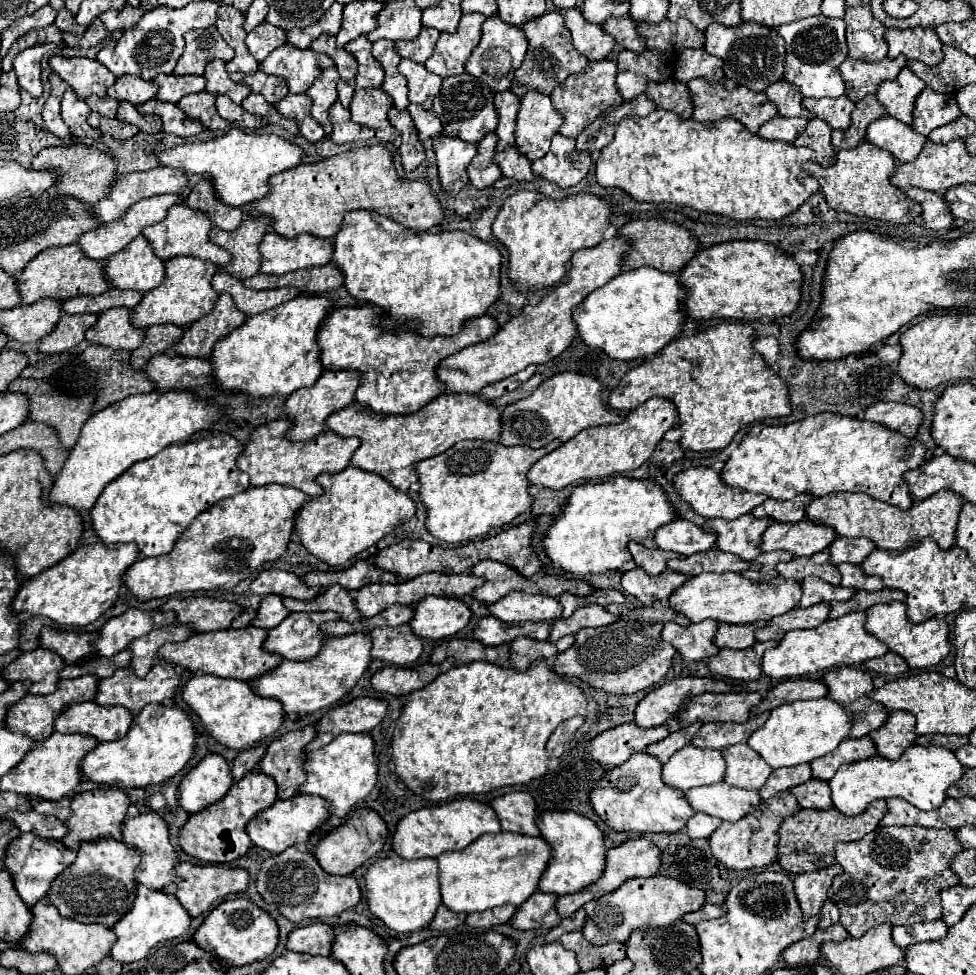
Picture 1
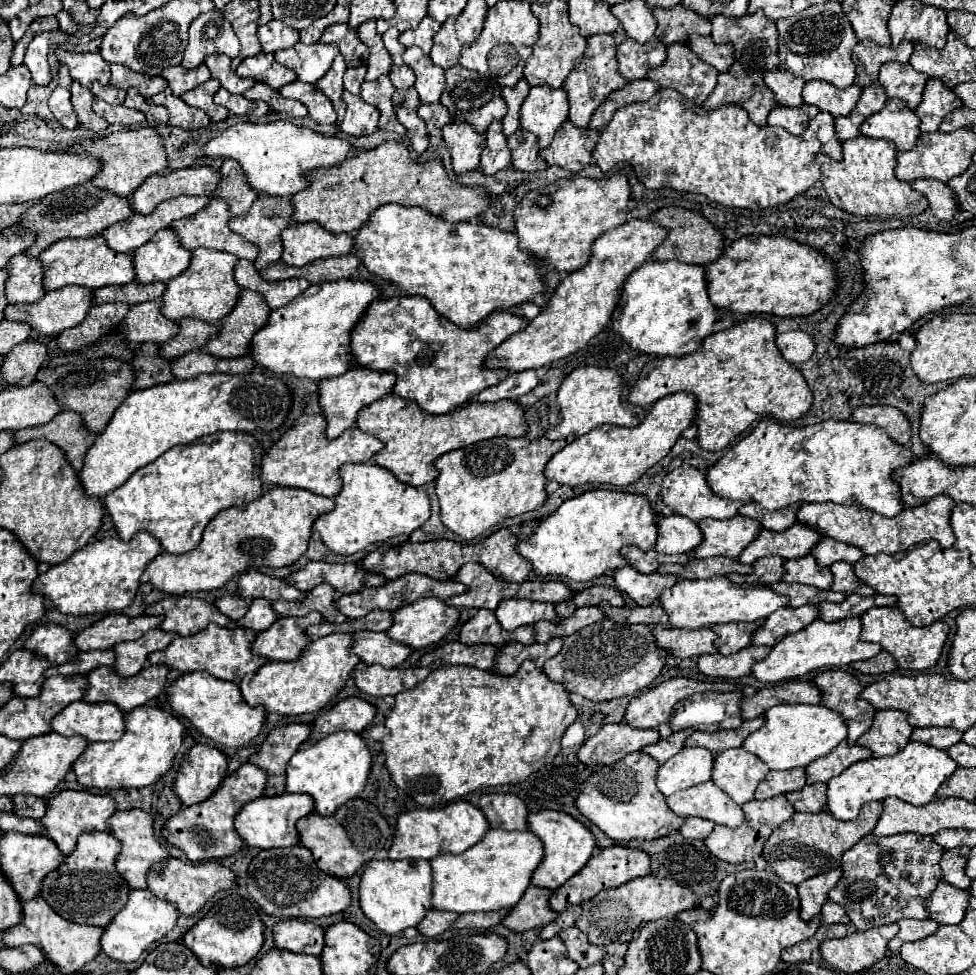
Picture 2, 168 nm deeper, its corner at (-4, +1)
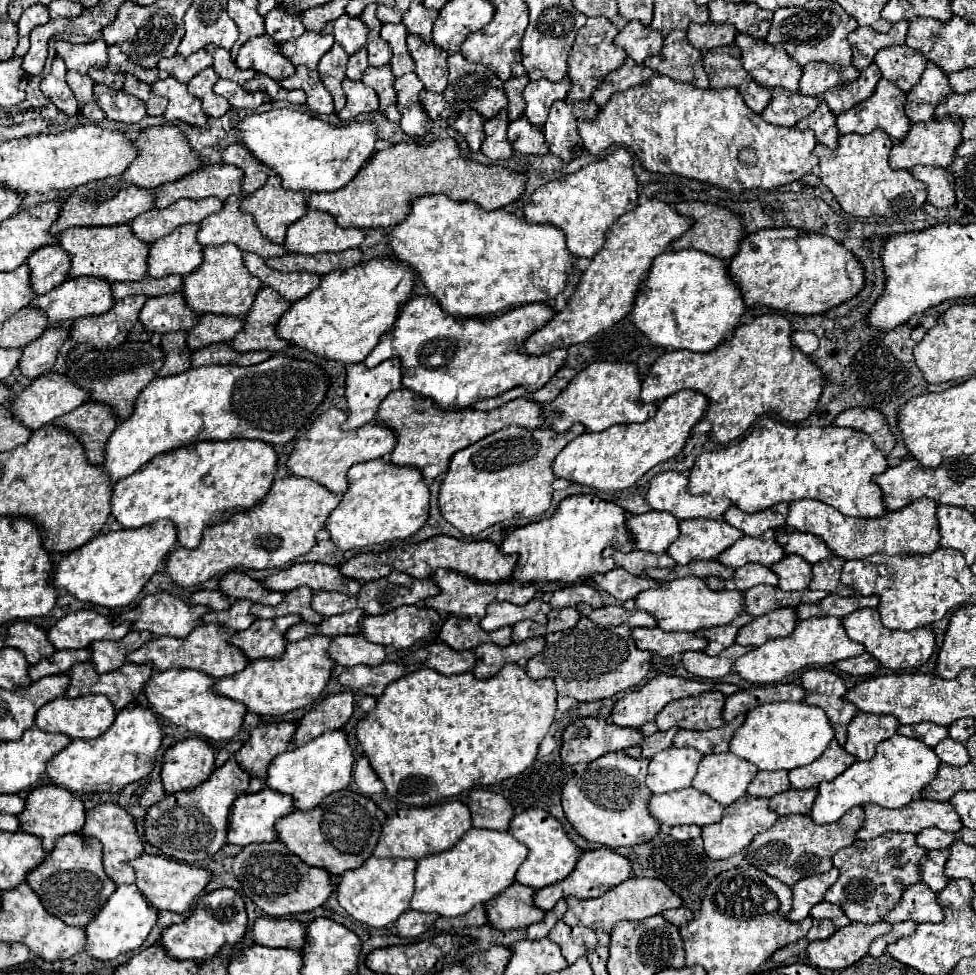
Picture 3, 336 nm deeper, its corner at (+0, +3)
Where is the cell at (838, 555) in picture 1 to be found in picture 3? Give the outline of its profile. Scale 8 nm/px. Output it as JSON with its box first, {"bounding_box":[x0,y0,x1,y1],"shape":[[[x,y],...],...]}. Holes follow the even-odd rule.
{"bounding_box":[778,530,834,564],"shape":[[[794,530],[792,534],[780,534],[778,540],[782,540],[780,544],[786,550],[786,554],[798,554],[810,564],[818,564],[820,560],[834,556],[834,552],[830,552],[830,548],[818,536],[804,534],[798,530]]]}

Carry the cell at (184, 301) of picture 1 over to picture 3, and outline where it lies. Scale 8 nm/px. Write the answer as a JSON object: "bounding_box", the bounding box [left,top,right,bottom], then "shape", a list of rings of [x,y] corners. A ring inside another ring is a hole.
{"bounding_box":[182,244,260,316],"shape":[[[222,244],[222,246],[204,246],[204,260],[202,264],[184,276],[182,294],[186,300],[186,306],[194,310],[196,314],[222,314],[222,316],[244,316],[256,292],[260,290],[260,280],[250,276],[242,264],[242,252],[234,248],[234,244]]]}

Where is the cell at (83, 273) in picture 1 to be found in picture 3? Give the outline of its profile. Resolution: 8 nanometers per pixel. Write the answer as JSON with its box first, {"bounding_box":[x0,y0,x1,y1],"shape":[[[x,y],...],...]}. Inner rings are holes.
{"bounding_box":[58,224,150,282],"shape":[[[122,224],[122,226],[74,226],[68,228],[64,232],[60,232],[58,236],[58,246],[64,248],[64,252],[70,256],[70,278],[78,278],[78,276],[96,276],[108,282],[128,282],[128,280],[142,280],[146,276],[146,252],[150,248],[150,244],[138,240],[132,232],[130,226]]]}

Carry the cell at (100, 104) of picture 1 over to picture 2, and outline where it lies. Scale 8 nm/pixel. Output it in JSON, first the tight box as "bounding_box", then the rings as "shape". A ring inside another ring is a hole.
{"bounding_box":[92,84,124,104],"shape":[[[96,84],[96,86],[92,86],[92,92],[94,92],[94,96],[96,98],[100,98],[100,100],[104,100],[104,102],[110,102],[110,104],[122,104],[124,102],[124,90],[118,90],[118,88],[114,88],[114,86],[102,86],[102,84]]]}

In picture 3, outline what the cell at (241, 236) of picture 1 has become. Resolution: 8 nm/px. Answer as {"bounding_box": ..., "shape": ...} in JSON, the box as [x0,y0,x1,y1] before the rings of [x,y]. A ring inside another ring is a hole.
{"bounding_box":[240,174,308,244],"shape":[[[270,174],[260,190],[240,202],[240,210],[252,214],[254,224],[262,236],[274,244],[284,244],[286,228],[290,222],[296,222],[308,212],[304,192],[282,190],[280,180],[274,174]]]}

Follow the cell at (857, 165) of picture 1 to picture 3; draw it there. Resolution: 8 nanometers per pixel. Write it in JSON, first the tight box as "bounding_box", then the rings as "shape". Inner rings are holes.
{"bounding_box":[814,130,926,216],"shape":[[[882,130],[870,134],[840,136],[838,148],[828,150],[818,144],[814,154],[820,160],[820,180],[834,194],[844,212],[852,216],[902,216],[916,212],[926,202],[926,186],[906,170],[892,170],[888,164],[890,138]]]}

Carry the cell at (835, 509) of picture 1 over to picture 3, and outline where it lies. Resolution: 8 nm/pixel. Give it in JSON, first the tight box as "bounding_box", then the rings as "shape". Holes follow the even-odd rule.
{"bounding_box":[786,498,940,560],"shape":[[[930,498],[916,500],[902,510],[886,512],[880,518],[852,518],[844,516],[838,510],[830,508],[818,500],[796,500],[790,504],[786,524],[798,532],[810,532],[820,536],[826,546],[846,560],[852,558],[868,558],[872,554],[930,554],[938,550],[940,530],[936,520],[938,504]]]}

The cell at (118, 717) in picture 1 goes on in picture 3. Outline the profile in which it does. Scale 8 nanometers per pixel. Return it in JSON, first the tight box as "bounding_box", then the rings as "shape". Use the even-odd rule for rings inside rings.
{"bounding_box":[36,694,116,738],"shape":[[[90,694],[90,696],[82,696],[82,698],[56,698],[48,704],[44,704],[38,714],[36,714],[36,726],[42,728],[44,732],[60,732],[66,734],[70,738],[98,738],[100,734],[104,734],[112,722],[116,718],[116,710],[110,704],[110,700],[102,694]]]}

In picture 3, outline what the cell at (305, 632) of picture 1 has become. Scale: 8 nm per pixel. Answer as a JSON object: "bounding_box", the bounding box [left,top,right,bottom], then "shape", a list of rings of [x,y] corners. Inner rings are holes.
{"bounding_box":[232,616,302,660],"shape":[[[300,616],[256,620],[250,628],[236,632],[232,636],[232,644],[240,648],[250,660],[280,658],[286,652],[286,632],[298,622],[302,622]]]}

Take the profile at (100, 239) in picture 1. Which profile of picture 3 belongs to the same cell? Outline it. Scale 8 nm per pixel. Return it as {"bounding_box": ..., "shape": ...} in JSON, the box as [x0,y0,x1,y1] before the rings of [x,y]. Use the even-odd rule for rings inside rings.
{"bounding_box":[130,198,222,242],"shape":[[[202,198],[202,200],[178,200],[170,204],[170,208],[158,210],[152,208],[130,222],[130,230],[142,242],[156,242],[158,238],[170,234],[176,226],[188,222],[202,222],[206,216],[218,212],[222,208],[222,200],[218,198]]]}

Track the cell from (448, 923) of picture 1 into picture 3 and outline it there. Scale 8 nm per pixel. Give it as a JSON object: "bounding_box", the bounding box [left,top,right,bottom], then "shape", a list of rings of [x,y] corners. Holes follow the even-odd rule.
{"bounding_box":[396,910,440,938],"shape":[[[408,910],[408,912],[396,922],[398,934],[404,936],[404,938],[418,938],[418,936],[424,934],[428,928],[432,928],[438,918],[440,918],[440,916],[430,916],[430,914],[422,914],[422,912],[416,912],[416,910]]]}

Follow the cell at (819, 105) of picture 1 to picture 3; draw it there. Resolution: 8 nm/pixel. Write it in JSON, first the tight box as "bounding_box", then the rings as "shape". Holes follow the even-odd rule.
{"bounding_box":[800,64,858,100],"shape":[[[806,64],[802,72],[800,94],[816,96],[820,100],[824,98],[826,90],[850,84],[858,78],[858,70],[854,68],[838,68],[838,72],[834,72],[832,68],[826,68],[826,64]]]}

